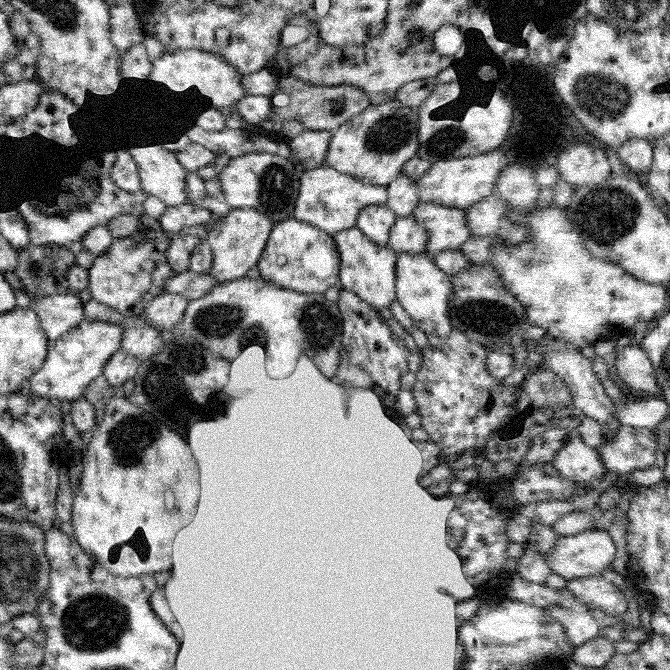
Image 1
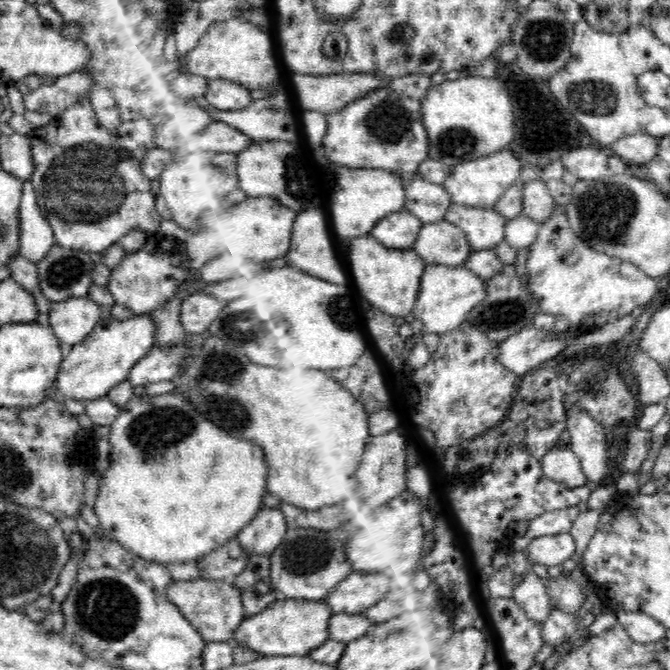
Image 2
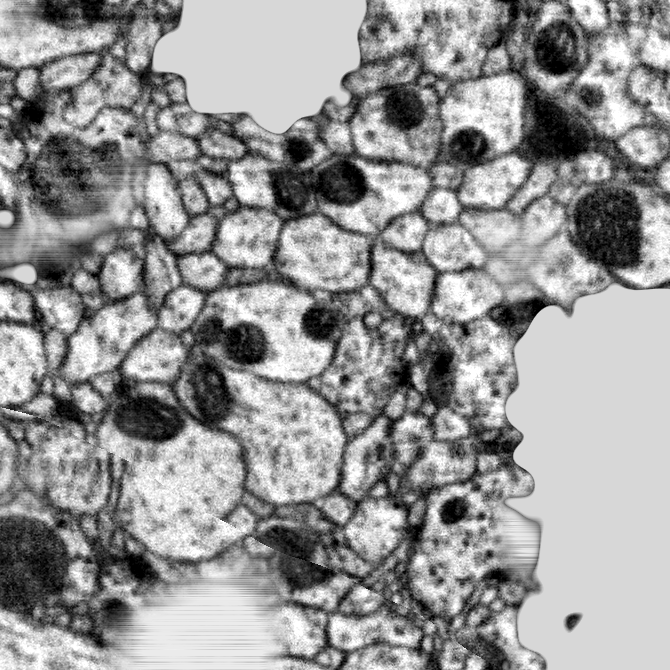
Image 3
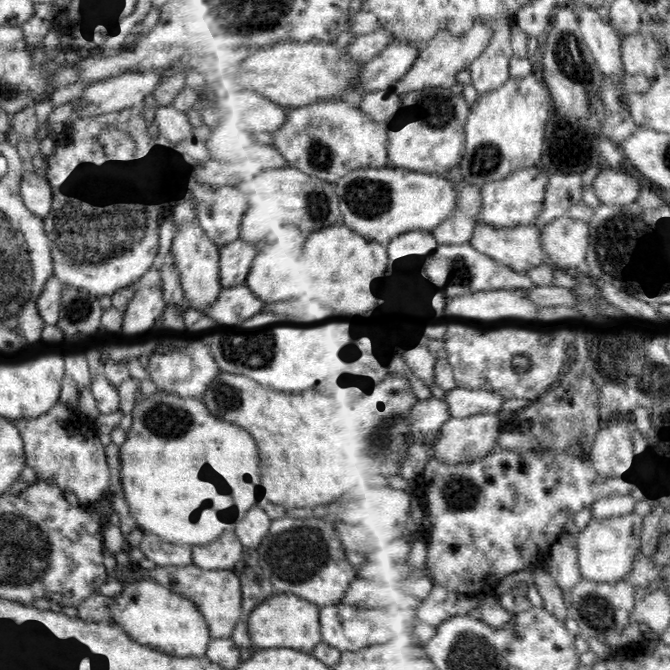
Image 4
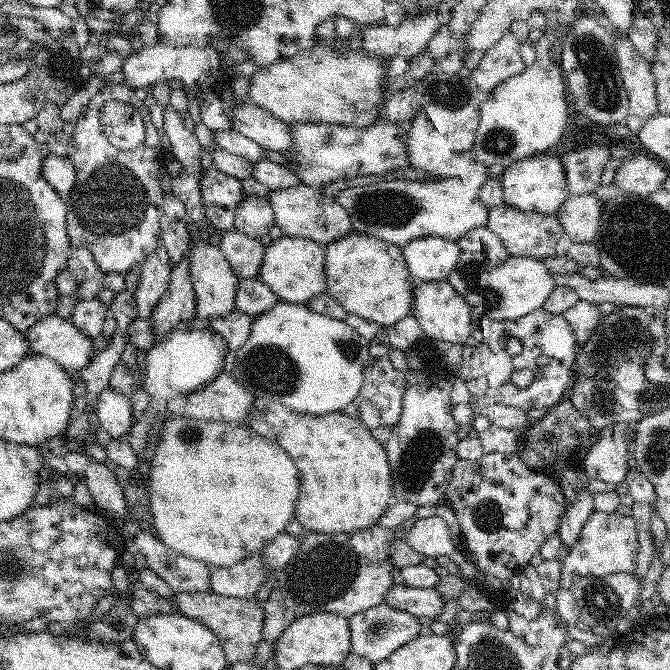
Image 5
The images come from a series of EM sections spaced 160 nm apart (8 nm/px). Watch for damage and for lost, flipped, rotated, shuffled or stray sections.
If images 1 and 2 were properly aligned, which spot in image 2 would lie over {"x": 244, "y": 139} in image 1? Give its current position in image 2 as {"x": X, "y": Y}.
{"x": 254, "y": 114}

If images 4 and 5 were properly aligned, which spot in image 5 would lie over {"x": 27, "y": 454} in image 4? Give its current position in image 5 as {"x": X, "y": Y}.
{"x": 26, "y": 469}

